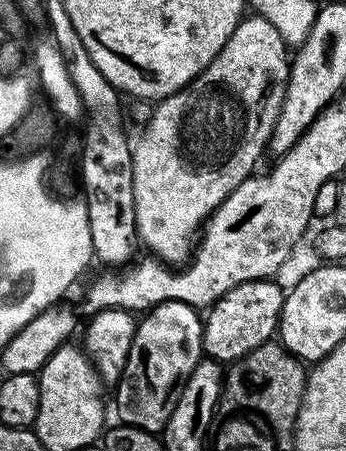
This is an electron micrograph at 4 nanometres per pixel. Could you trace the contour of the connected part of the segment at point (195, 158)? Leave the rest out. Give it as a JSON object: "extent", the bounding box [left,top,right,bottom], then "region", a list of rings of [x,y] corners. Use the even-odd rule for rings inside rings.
{"extent":[133,16,291,264],"region":[[[260,16],[242,17],[241,23],[235,28],[235,32],[231,32],[231,36],[227,40],[227,44],[219,52],[219,56],[215,56],[215,60],[211,60],[209,65],[199,77],[188,82],[179,92],[175,92],[171,96],[160,99],[156,103],[157,106],[153,110],[153,115],[149,118],[149,123],[145,126],[145,131],[141,134],[141,139],[136,139],[133,146],[133,171],[135,172],[135,216],[137,235],[140,243],[145,244],[148,250],[155,258],[166,264],[184,263],[192,253],[195,244],[195,235],[202,227],[202,224],[219,208],[219,204],[223,204],[223,200],[227,200],[227,196],[239,188],[239,184],[243,184],[243,180],[247,180],[258,169],[257,161],[261,158],[261,153],[266,153],[269,138],[273,135],[275,128],[275,120],[281,111],[281,105],[285,99],[285,89],[289,83],[289,68],[291,65],[291,54],[287,49],[283,37],[280,36],[274,24],[269,23],[265,18]]]}

